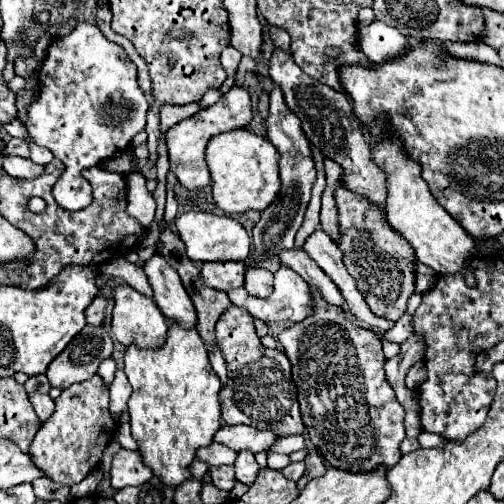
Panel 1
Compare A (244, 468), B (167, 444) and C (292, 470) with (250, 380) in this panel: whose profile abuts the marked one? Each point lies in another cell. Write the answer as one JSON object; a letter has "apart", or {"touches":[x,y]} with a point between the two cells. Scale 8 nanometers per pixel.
{"A":"apart","B":{"touches":[220,404]},"C":"apart"}

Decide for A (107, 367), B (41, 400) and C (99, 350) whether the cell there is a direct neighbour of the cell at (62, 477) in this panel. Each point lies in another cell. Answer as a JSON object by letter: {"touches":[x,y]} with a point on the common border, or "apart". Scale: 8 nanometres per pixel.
{"A":{"touches":[102,379]},"B":{"touches":[51,413]},"C":{"touches":[80,382]}}

